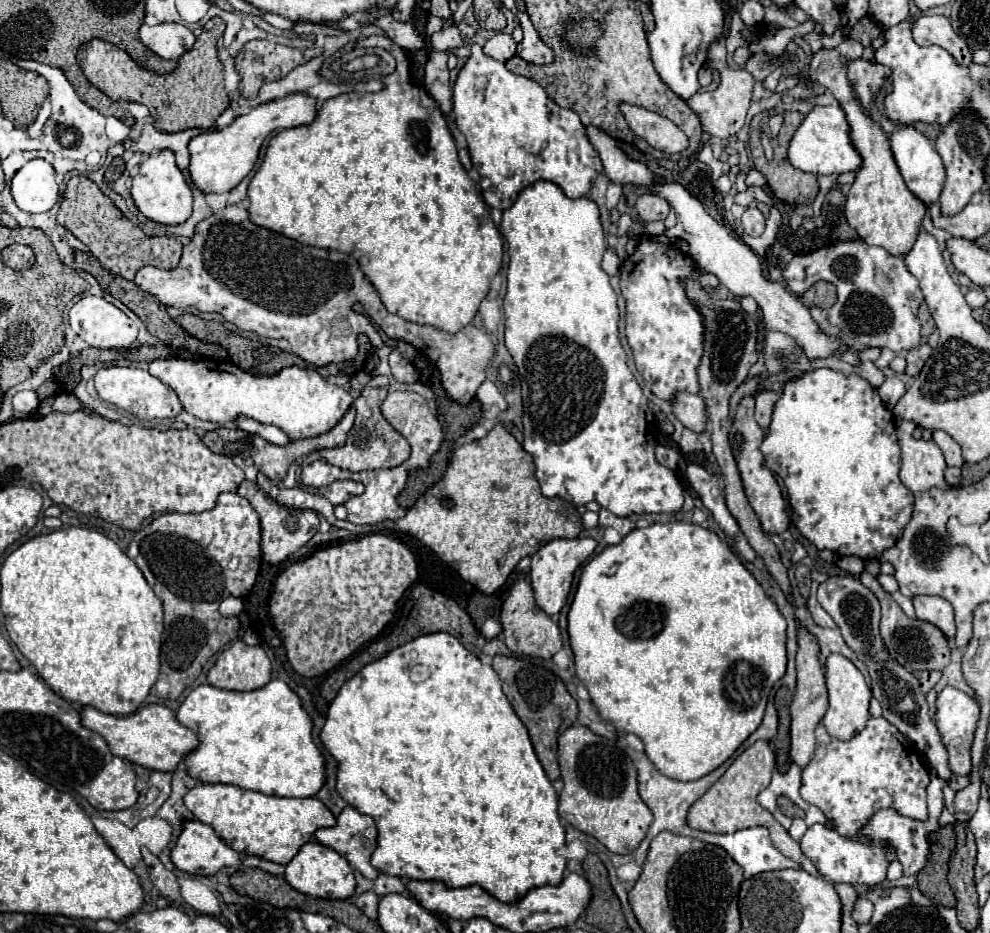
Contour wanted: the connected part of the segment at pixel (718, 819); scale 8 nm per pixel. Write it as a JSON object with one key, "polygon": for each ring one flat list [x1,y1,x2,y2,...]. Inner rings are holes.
{"polygon":[[758,740,754,742,750,748,746,748,734,762,732,766,724,772,724,776,702,796,698,798,686,816,686,824,690,828,702,830,702,832,718,832,718,834,732,834,736,830,742,828,750,828,750,826,766,826,770,830,772,836,772,844,788,858,796,860,808,874,818,874,816,866,812,864,812,860,808,860,802,850,800,844,796,840,790,838,790,834,780,826,780,822,774,820,774,816,764,810,758,802,756,796,758,792,762,792,768,784,770,784,770,776,774,770,774,752,770,748,770,744,766,740]]}

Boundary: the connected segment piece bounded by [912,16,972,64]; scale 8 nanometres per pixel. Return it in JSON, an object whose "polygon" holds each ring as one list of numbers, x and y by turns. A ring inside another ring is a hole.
{"polygon":[[920,16,914,24,914,40,918,44,940,44,960,64,970,64,972,56,966,42,952,30,950,20,944,16]]}

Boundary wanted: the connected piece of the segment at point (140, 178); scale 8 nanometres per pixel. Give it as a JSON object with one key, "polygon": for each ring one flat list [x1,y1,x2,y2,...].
{"polygon":[[158,152,150,154,142,164,138,174,132,178,130,188,132,200,138,206,138,210,160,224,182,224,192,214,192,192,186,184,186,178,178,170,172,152]]}

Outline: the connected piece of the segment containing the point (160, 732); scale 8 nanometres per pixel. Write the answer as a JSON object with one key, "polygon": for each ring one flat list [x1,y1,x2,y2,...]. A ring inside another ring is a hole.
{"polygon":[[148,704,128,716,110,716,92,706,84,706,80,710,80,724,98,732,108,742,108,748,114,756,160,772,172,772,184,754,188,754,198,744,198,736,190,728,182,726,174,712,162,704]]}

